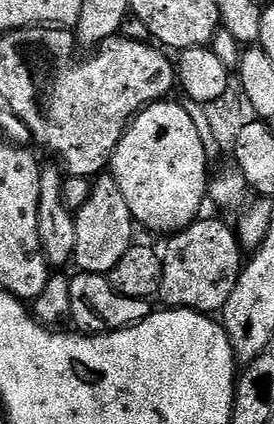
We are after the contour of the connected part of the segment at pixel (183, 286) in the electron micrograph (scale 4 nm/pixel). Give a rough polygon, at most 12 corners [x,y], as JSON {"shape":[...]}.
{"shape":[[199,217],[161,248],[157,298],[213,316],[244,266],[233,226]]}

